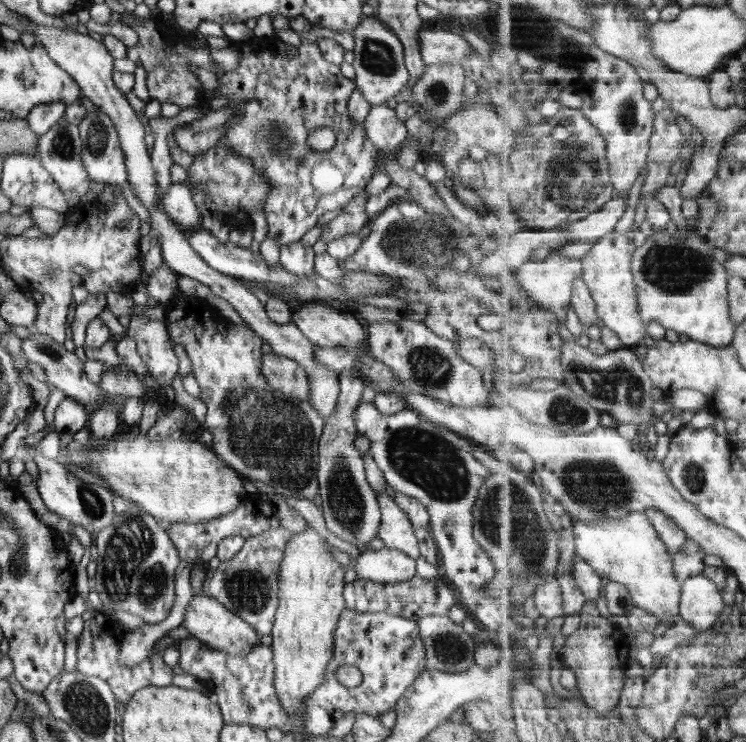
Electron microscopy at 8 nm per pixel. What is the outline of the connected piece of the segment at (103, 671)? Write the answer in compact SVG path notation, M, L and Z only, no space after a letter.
M86 611L83 614L83 634L77 638L78 643L78 660L76 669L82 675L97 677L105 680L112 689L117 702L124 705L132 698L132 695L141 688L147 686L168 686L174 677L173 670L164 663L162 653L155 653L153 650L148 657L135 666L126 666L119 662L119 646L122 644L125 633L121 626L110 615L102 612Z

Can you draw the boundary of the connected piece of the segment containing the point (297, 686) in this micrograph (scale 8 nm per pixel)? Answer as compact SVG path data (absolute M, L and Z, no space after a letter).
M307 526L306 530L300 534L292 534L292 539L286 543L285 555L279 570L279 589L278 598L279 604L275 614L275 621L273 624L273 629L271 632L273 641L271 644L271 649L273 652L273 662L274 662L274 688L279 698L280 704L282 705L283 711L289 716L289 718L298 718L298 723L300 723L300 719L305 718L307 713L307 708L305 704L305 700L310 698L310 694L314 692L314 689L318 689L318 687L322 686L324 683L325 674L328 663L331 661L333 657L333 642L334 642L334 633L342 614L342 611L345 609L345 600L343 597L343 590L345 587L344 583L344 572L346 568L334 561L330 548L330 546L325 539L322 539L322 535L318 535L318 533L314 532L312 527Z

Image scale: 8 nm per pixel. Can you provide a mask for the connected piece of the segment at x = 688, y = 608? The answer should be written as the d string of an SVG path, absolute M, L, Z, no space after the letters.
M702 574L684 581L683 591L682 618L701 631L714 628L728 608L723 587Z

